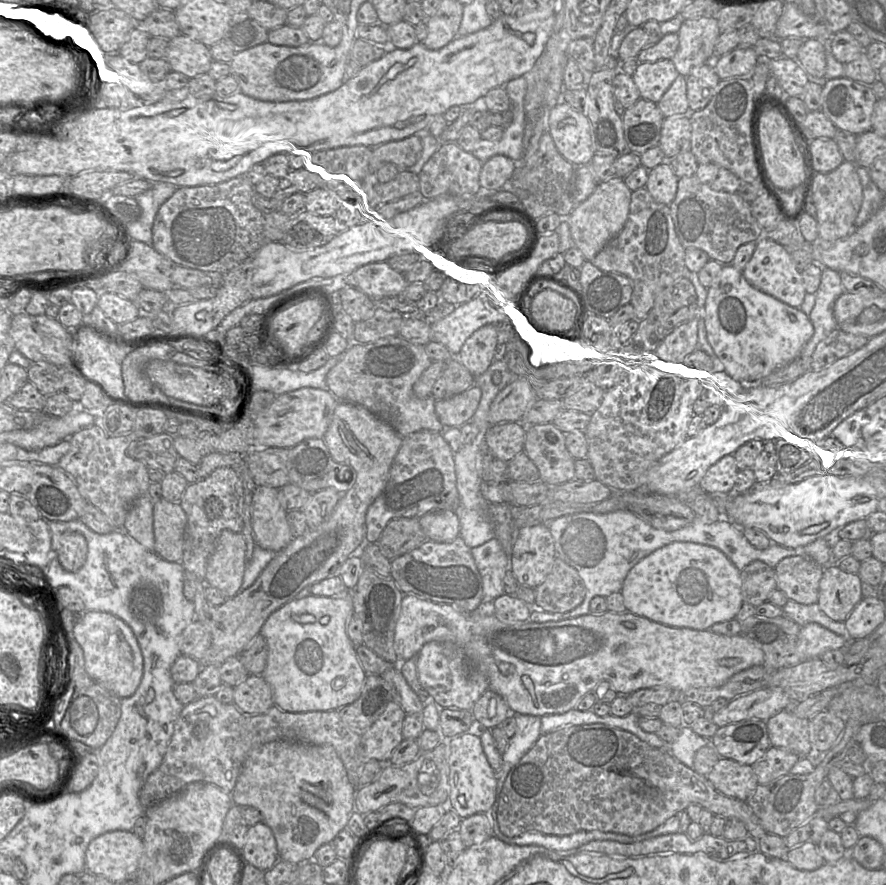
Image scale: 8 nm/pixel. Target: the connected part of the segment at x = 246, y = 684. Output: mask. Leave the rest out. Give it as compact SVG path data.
M248 675L233 691L233 703L246 715L264 713L274 705L272 689L263 675Z

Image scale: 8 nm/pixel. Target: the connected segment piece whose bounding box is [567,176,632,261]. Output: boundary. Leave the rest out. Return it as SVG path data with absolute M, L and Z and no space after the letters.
M615 176L599 183L594 192L585 201L577 204L568 216L575 247L581 251L586 261L592 261L622 231L629 215L631 194L632 191L624 183L624 179Z

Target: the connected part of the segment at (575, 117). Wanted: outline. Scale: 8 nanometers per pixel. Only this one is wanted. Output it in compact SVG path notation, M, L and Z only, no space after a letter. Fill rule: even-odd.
M564 101L549 111L548 130L560 154L574 166L589 164L595 155L588 118Z

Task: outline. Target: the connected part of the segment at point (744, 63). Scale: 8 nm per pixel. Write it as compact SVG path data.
M737 47L713 61L714 70L720 80L750 74L757 63L757 56L753 47Z

